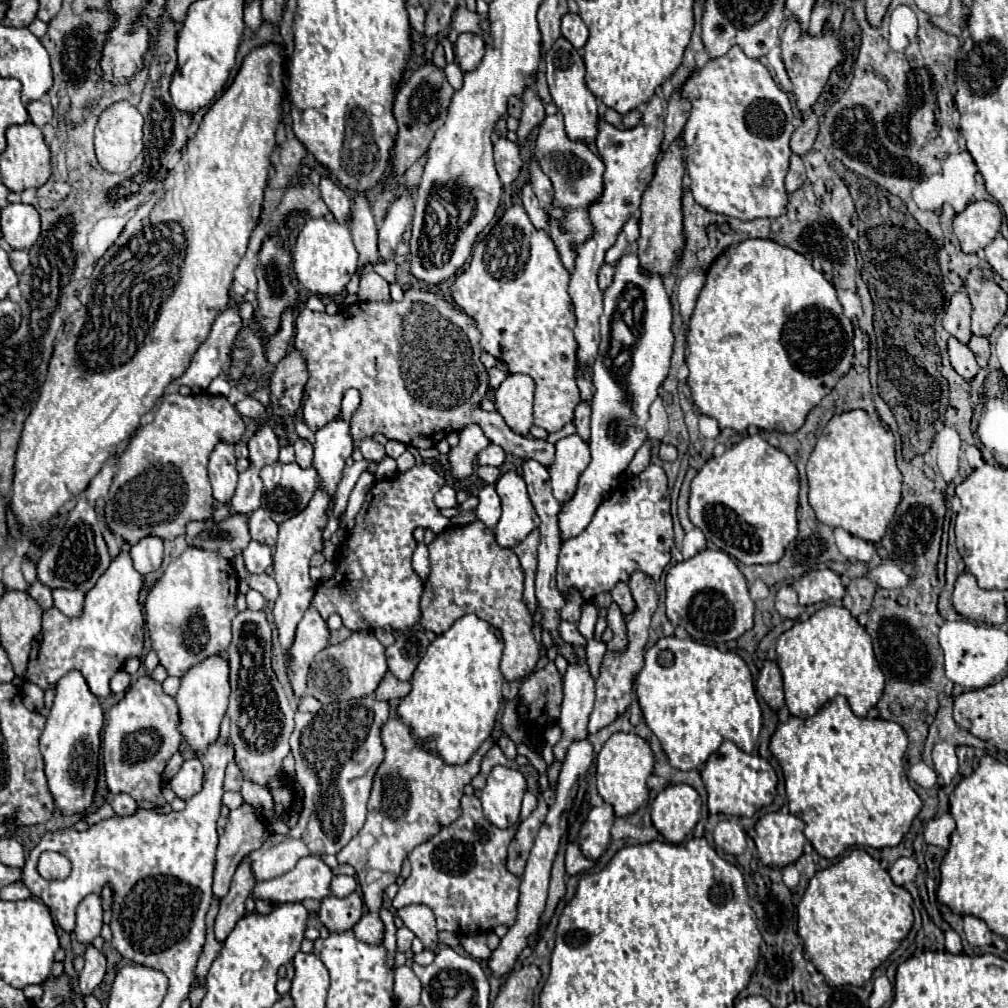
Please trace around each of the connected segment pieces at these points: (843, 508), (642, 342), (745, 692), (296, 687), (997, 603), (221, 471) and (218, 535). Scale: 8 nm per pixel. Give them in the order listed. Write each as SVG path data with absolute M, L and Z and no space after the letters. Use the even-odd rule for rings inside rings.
M848 410L832 416L824 432L818 436L816 446L806 464L808 472L808 500L816 512L816 518L822 524L832 528L844 528L846 532L860 536L870 542L878 542L892 516L896 506L900 504L900 490L902 490L902 474L896 466L896 442L890 428L880 420L872 418L866 410Z
M636 254L624 256L614 274L614 282L604 292L604 314L600 318L602 340L594 362L592 384L596 388L592 396L592 420L590 420L590 452L592 460L578 478L574 496L562 502L558 512L560 540L570 540L584 532L590 524L596 508L610 496L612 484L620 472L624 472L634 452L646 440L648 408L658 396L658 386L664 382L672 356L672 308L660 276L644 276ZM616 350L630 352L630 372L622 382L614 380L606 366L606 356L614 356Z
M666 636L660 638L650 650L646 650L644 666L636 676L636 696L648 728L660 740L670 764L678 770L692 770L702 766L708 760L708 756L716 752L716 748L720 748L724 740L732 740L744 752L752 752L756 742L756 732L762 726L760 704L756 700L752 674L746 662L736 652L730 650L722 652L716 646L700 644L692 638ZM664 650L670 650L674 654L674 662L670 666L658 662L658 656Z
M314 608L306 610L304 618L296 628L296 636L288 650L288 662L286 662L286 674L296 698L304 696L308 668L316 652L328 646L328 638L330 638L330 630L326 622L320 618L320 614Z
M962 572L954 584L952 602L958 614L986 624L1004 624L1006 600L1002 590L984 590L970 572Z
M218 442L216 448L210 454L210 482L214 490L214 498L218 502L230 502L236 490L238 472L234 468L236 456L234 456L234 444L230 442Z
M232 512L224 520L216 522L212 516L204 520L192 520L186 526L186 544L190 548L210 550L222 558L234 562L244 552L250 538L250 516Z

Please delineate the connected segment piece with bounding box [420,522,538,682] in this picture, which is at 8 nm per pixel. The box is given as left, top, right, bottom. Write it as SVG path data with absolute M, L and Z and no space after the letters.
M480 522L466 526L450 526L428 546L430 576L424 582L420 624L434 634L446 632L460 616L476 614L502 632L504 654L502 674L506 680L518 680L526 672L534 672L538 662L538 644L532 634L532 616L524 606L524 570L510 548L498 546L494 534Z

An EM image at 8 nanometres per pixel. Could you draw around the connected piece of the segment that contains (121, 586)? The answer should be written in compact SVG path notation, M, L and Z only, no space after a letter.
M120 550L120 554L112 558L106 572L98 578L94 588L90 588L86 592L84 608L82 608L80 618L62 616L56 608L48 608L44 612L42 632L40 632L40 640L38 640L40 650L34 650L34 654L32 654L30 666L26 670L28 680L38 684L42 690L46 690L48 686L56 686L56 682L66 672L76 668L76 670L82 672L82 676L86 678L90 690L98 698L110 696L110 686L108 686L110 678L122 668L122 664L128 658L142 658L142 648L144 648L144 616L142 616L142 604L140 604L142 588L144 588L144 576L134 568L134 562L132 562L130 554L126 550Z

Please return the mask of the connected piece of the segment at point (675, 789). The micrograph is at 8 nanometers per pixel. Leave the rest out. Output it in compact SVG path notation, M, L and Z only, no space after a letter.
M666 786L650 804L652 824L670 844L680 844L696 826L700 806L700 796L692 786Z

